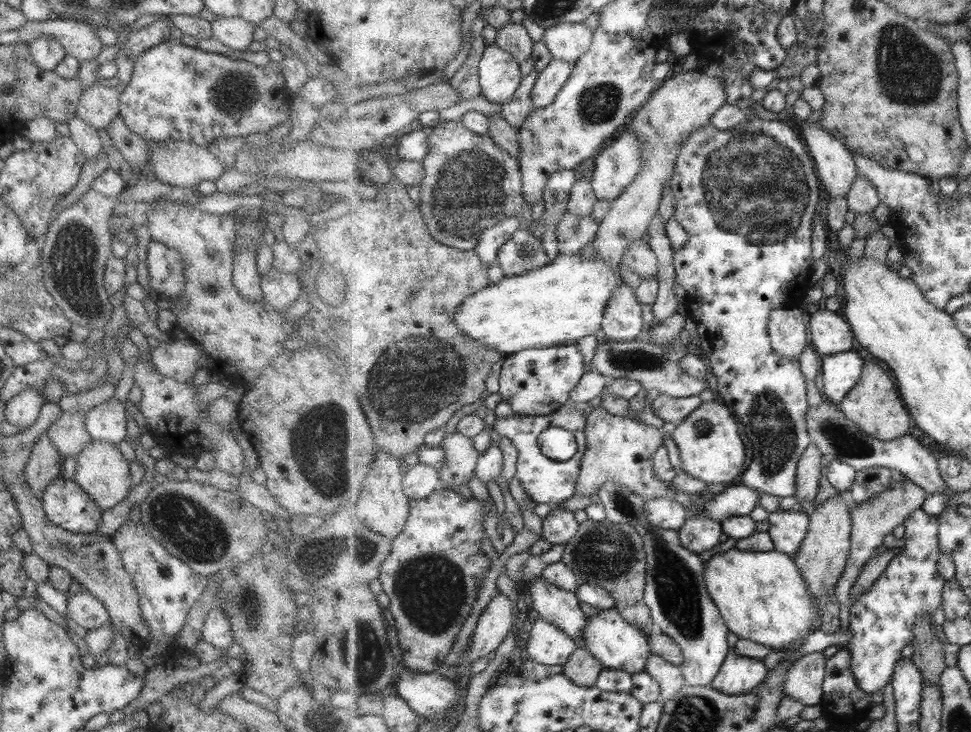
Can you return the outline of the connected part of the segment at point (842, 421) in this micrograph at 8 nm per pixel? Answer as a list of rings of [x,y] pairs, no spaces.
[[[827,399],[819,407],[813,406],[807,411],[807,428],[812,443],[817,444],[823,454],[831,454],[834,460],[849,464],[857,472],[871,468],[889,468],[917,484],[929,496],[937,492],[945,494],[949,499],[955,494],[948,490],[934,453],[911,434],[890,441],[879,440],[865,433],[855,421],[849,419],[838,403]]]

